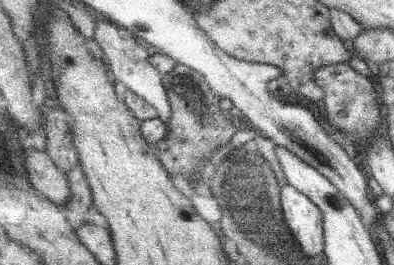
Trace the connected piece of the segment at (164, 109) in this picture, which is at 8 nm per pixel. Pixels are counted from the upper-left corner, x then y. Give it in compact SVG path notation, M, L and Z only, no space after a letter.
M106 18L98 21L97 33L93 39L104 52L102 58L109 66L110 72L112 72L112 80L120 82L138 96L144 97L152 106L158 109L159 117L170 126L173 108L166 87L163 84L164 74L149 60L148 44L129 35L124 28Z

